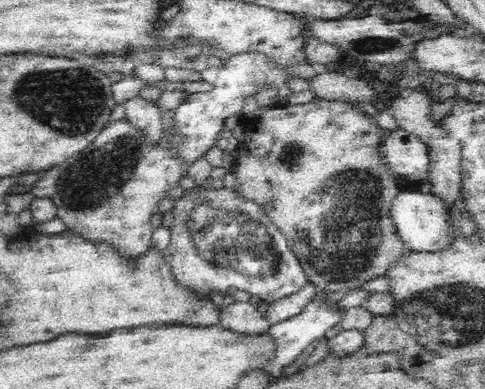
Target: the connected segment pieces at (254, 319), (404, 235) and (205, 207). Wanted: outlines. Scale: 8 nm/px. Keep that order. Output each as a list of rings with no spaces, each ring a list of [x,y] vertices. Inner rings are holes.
[[[235,301],[221,310],[218,325],[223,330],[244,336],[266,334],[271,325],[249,301]]]
[[[402,190],[393,198],[388,215],[394,227],[394,233],[402,241],[403,252],[426,252],[440,250],[449,236],[449,224],[446,223],[447,216],[444,215],[442,201],[423,194],[420,191]]]
[[[199,186],[186,189],[184,194],[175,200],[170,214],[170,240],[161,253],[166,266],[170,267],[170,273],[178,289],[182,287],[184,291],[194,293],[194,297],[202,301],[211,301],[212,294],[225,297],[228,294],[234,296],[236,292],[248,292],[250,296],[260,298],[260,301],[266,304],[272,304],[280,298],[286,298],[302,290],[308,284],[307,274],[290,249],[286,237],[279,232],[265,210],[233,189],[206,189]]]

